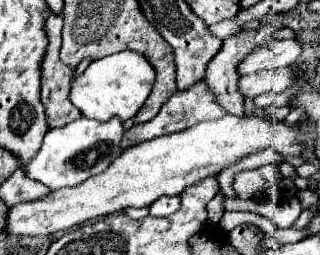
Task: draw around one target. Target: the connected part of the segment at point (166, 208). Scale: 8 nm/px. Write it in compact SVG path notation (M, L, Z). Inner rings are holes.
M180 195L176 197L160 197L150 205L150 215L170 215L180 207Z

